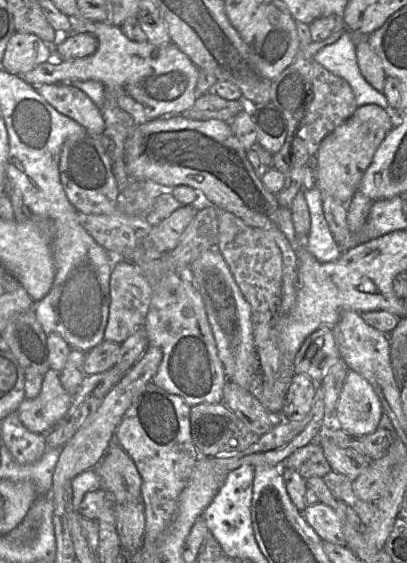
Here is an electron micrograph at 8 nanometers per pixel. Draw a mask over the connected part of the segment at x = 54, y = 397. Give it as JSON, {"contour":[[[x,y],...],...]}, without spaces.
{"contour":[[[50,368],[43,376],[39,395],[34,399],[25,398],[16,413],[23,425],[31,432],[47,433],[65,416],[73,396],[64,389],[60,381],[60,373]]]}

